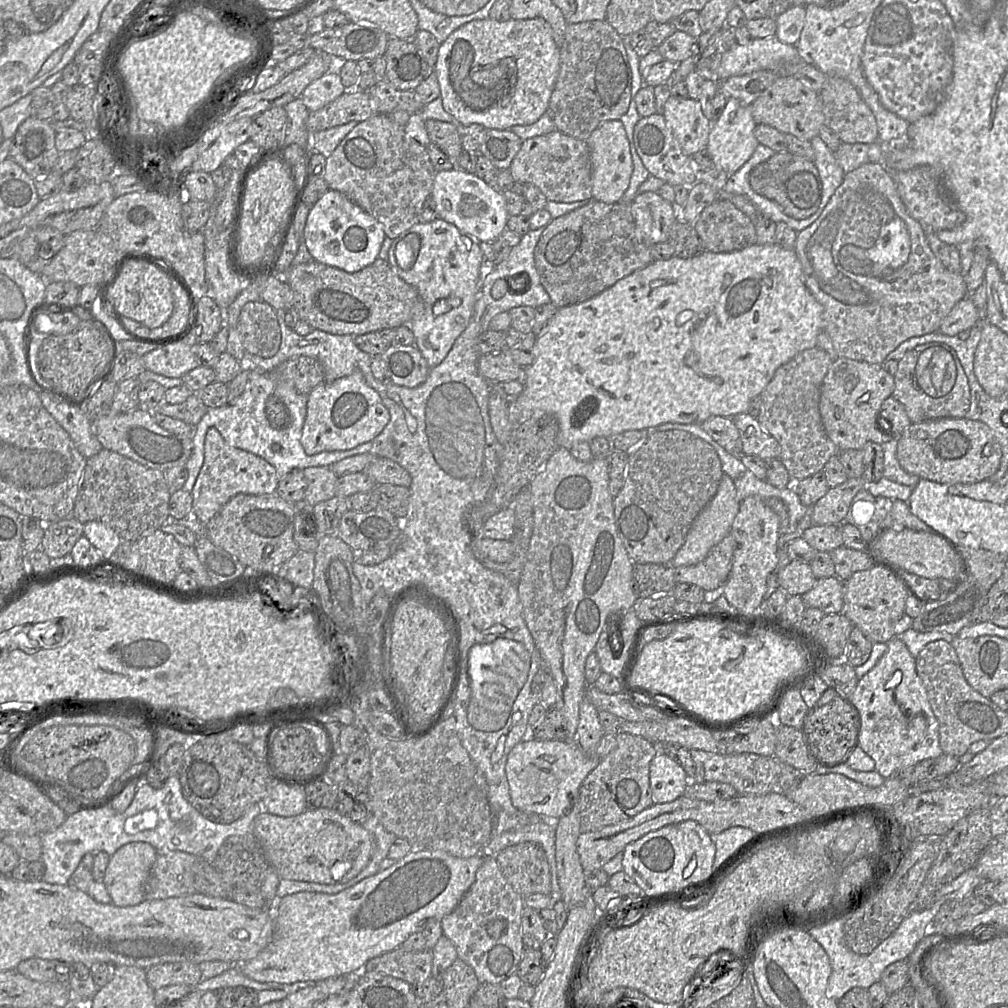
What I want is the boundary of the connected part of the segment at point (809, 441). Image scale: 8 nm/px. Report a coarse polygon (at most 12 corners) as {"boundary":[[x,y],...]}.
{"boundary":[[817,346],[780,366],[757,420],[799,480],[838,448],[819,411],[834,361]]}

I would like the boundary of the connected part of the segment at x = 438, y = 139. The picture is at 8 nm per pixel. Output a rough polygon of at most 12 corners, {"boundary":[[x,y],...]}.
{"boundary":[[425,120],[431,143],[456,166],[463,151],[457,124]]}

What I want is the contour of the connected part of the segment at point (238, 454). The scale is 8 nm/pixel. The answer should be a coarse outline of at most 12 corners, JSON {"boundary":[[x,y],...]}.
{"boundary":[[209,428],[191,491],[205,525],[235,495],[274,494],[276,469]]}

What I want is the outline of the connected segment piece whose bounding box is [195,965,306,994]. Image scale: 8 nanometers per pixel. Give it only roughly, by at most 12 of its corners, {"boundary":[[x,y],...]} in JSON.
{"boundary":[[238,965],[201,981],[195,989],[200,992],[218,991],[243,986],[256,992],[297,991],[305,983],[280,984],[258,982],[246,975]]}

